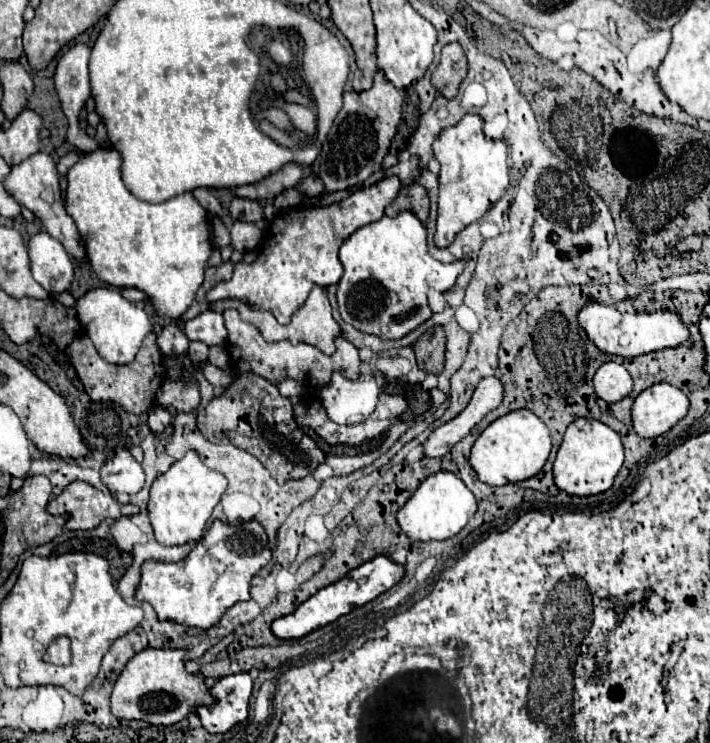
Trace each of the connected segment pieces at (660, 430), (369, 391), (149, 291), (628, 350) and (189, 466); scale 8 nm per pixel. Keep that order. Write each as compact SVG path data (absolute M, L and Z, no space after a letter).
M653 384L633 402L633 428L641 438L655 438L671 430L689 412L689 398L671 384Z
M333 372L331 382L319 388L319 398L333 422L357 424L373 414L379 392L381 390L373 376L359 376L355 382L351 382L339 372Z
M99 148L95 152L83 154L81 160L67 172L67 214L75 220L79 234L85 240L89 264L103 282L115 288L143 290L161 318L179 320L191 306L197 288L203 284L207 260L213 252L209 242L207 210L195 200L191 192L177 194L159 204L139 200L123 184L121 164L123 158L115 148Z
M591 302L581 308L579 312L579 324L587 332L589 340L595 342L595 346L607 354L617 356L641 356L665 348L679 348L687 342L691 342L691 332L687 324L683 322L679 312L619 312L613 306Z
M193 450L187 452L151 486L147 508L157 542L165 546L183 546L189 542L197 542L203 536L211 512L219 504L225 488L227 488L227 478L223 474L207 468L197 452Z

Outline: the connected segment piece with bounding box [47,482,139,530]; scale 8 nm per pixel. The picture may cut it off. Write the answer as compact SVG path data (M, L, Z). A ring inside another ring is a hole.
M73 482L47 506L51 514L69 514L69 530L93 530L107 518L139 514L133 504L121 504L111 494L105 494L91 484Z

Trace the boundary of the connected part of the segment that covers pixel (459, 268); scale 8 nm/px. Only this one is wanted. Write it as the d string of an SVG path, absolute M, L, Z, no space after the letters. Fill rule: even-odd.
M407 210L395 218L383 216L379 222L359 228L343 242L339 260L345 268L337 290L341 318L359 332L379 336L381 340L403 338L429 320L433 312L427 302L427 292L447 292L465 268L465 260L449 264L433 260L425 240L425 226Z

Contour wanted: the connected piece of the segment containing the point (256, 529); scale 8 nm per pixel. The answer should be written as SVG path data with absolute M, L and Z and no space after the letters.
M215 520L185 560L173 564L147 560L141 566L141 582L135 598L149 602L161 620L173 620L183 626L207 630L221 620L229 606L251 598L251 578L267 566L269 560L269 540L257 520L239 526Z

